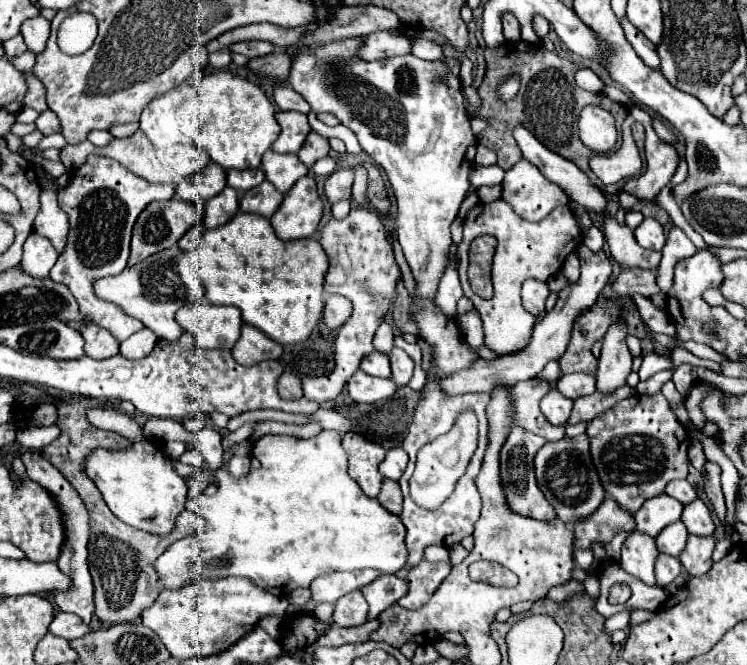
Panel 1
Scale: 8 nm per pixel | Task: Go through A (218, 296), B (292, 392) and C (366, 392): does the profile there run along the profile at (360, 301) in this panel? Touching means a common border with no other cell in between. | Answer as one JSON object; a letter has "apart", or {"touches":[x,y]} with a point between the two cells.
{"A":{"touches":[327,261]},"B":{"touches":[302,387]},"C":{"touches":[350,377]}}

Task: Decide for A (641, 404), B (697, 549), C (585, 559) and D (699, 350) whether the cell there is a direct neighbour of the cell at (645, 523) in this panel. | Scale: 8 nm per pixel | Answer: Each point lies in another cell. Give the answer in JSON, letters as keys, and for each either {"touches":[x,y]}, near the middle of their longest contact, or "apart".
{"A":{"touches":[648,498]},"B":"apart","C":"apart","D":"apart"}

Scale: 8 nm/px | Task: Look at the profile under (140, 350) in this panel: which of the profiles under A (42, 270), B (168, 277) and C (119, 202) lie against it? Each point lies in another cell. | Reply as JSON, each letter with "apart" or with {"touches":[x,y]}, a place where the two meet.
{"A":"apart","B":{"touches":[152,332]},"C":{"touches":[132,334]}}

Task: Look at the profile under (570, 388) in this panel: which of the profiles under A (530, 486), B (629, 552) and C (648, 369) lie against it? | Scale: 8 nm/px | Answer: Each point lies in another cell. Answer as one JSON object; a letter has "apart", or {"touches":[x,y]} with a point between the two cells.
{"A":"apart","B":"apart","C":"apart"}

